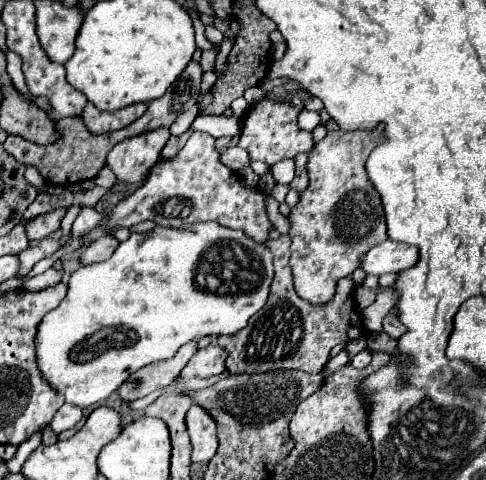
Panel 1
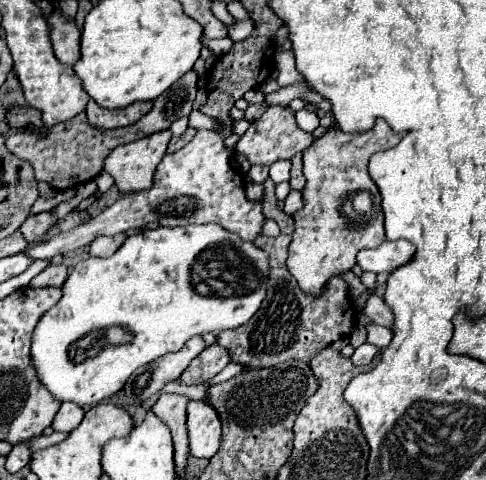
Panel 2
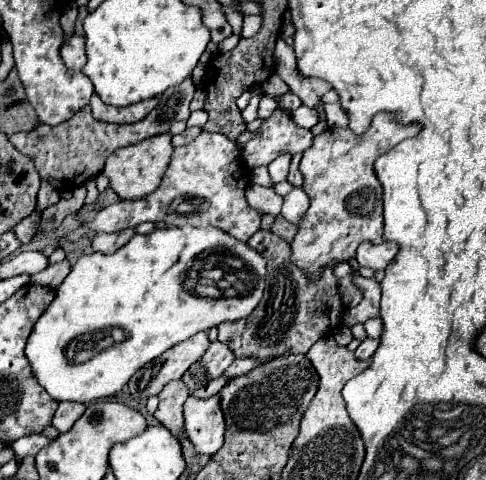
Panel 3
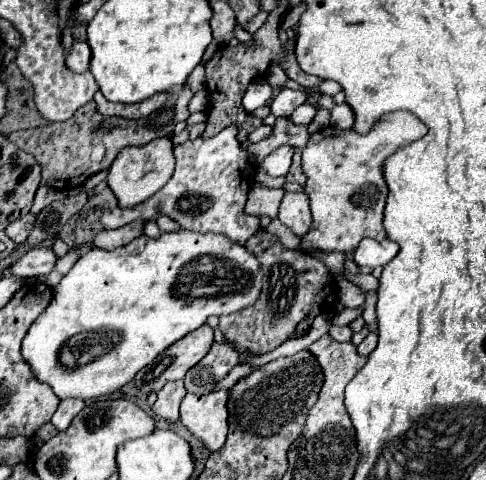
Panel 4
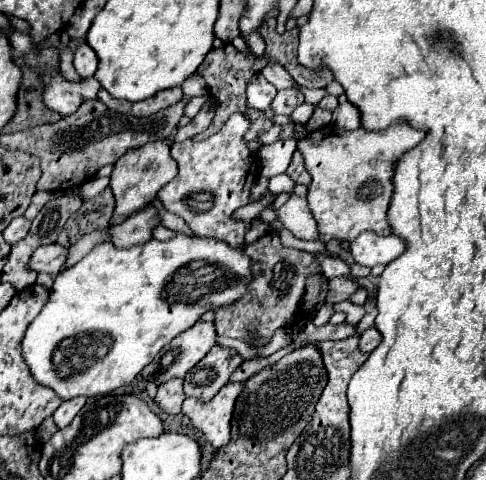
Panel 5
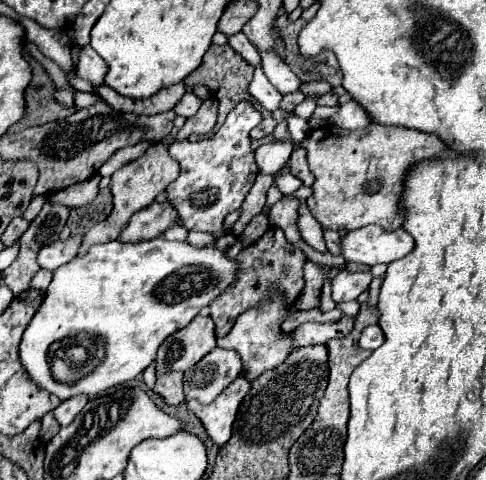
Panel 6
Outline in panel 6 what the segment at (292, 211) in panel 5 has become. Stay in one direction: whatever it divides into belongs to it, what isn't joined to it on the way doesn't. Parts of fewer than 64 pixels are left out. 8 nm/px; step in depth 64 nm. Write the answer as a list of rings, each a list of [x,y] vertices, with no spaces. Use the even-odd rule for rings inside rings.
[[[300,202],[298,206],[298,220],[296,220],[298,232],[302,236],[302,240],[312,246],[318,252],[326,252],[326,244],[324,244],[324,236],[322,236],[322,226],[316,222],[316,218],[310,214],[306,202]]]

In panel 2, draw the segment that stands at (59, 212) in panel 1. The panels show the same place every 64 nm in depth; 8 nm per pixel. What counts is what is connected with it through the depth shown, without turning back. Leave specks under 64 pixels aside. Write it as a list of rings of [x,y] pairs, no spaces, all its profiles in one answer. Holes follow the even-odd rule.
[[[42,212],[42,214],[36,214],[36,216],[28,216],[24,220],[24,224],[20,226],[20,232],[28,240],[28,244],[32,244],[32,242],[40,240],[46,232],[50,232],[56,224],[58,224],[58,218],[54,214]]]

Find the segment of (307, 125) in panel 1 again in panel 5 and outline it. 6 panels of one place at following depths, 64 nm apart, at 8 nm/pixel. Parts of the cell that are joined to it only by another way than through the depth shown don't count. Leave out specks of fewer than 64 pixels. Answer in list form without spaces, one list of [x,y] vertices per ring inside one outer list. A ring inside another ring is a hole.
[[[302,104],[302,106],[298,106],[298,108],[290,114],[290,118],[292,118],[292,122],[296,122],[296,124],[306,124],[306,122],[310,120],[312,112],[314,112],[314,106],[312,106],[312,104]]]

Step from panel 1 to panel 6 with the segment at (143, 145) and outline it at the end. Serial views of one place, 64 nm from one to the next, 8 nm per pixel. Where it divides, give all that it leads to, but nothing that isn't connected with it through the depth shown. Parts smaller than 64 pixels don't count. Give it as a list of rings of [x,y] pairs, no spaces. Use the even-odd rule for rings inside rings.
[[[162,142],[150,144],[150,148],[140,158],[136,158],[136,160],[124,164],[122,168],[118,168],[112,174],[112,182],[110,182],[110,190],[112,190],[112,196],[114,196],[112,214],[104,222],[100,222],[100,224],[92,226],[88,232],[84,232],[82,244],[80,244],[80,250],[78,250],[78,256],[84,256],[92,244],[102,244],[102,242],[116,240],[120,236],[120,232],[124,230],[124,226],[128,224],[128,218],[134,212],[150,206],[154,202],[154,198],[158,194],[162,194],[164,188],[170,182],[176,180],[176,176],[178,176],[178,164],[176,164],[174,158],[170,158],[168,146],[164,146]]]

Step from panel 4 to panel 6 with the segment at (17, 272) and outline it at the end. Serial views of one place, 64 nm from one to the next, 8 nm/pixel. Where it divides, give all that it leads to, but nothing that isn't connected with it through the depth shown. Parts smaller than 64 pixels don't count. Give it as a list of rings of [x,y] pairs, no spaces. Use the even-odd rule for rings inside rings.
[[[72,236],[66,242],[58,240],[58,242],[50,244],[50,246],[40,248],[40,252],[38,252],[38,264],[40,264],[40,268],[54,272],[56,268],[68,264],[76,256],[80,240],[82,240],[82,236]]]

